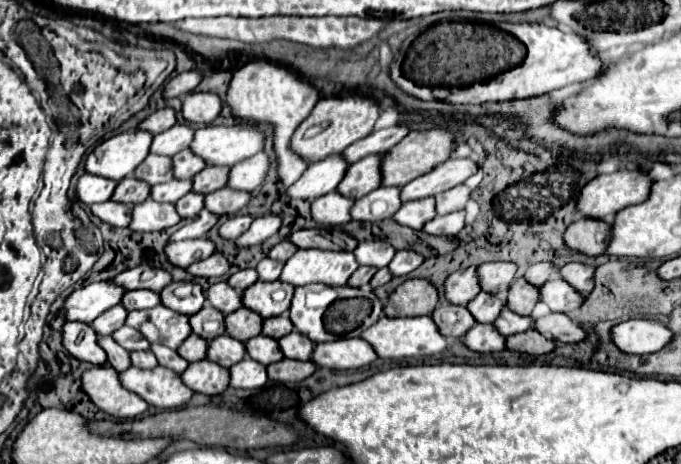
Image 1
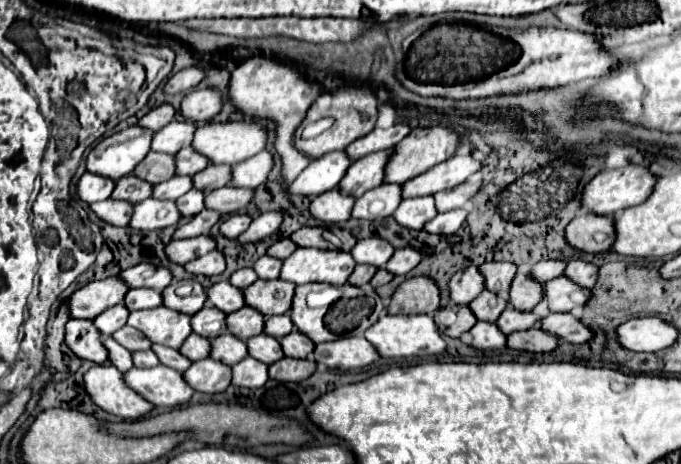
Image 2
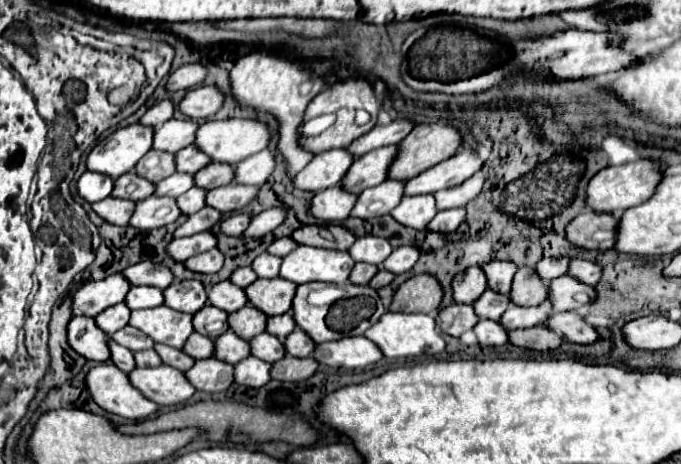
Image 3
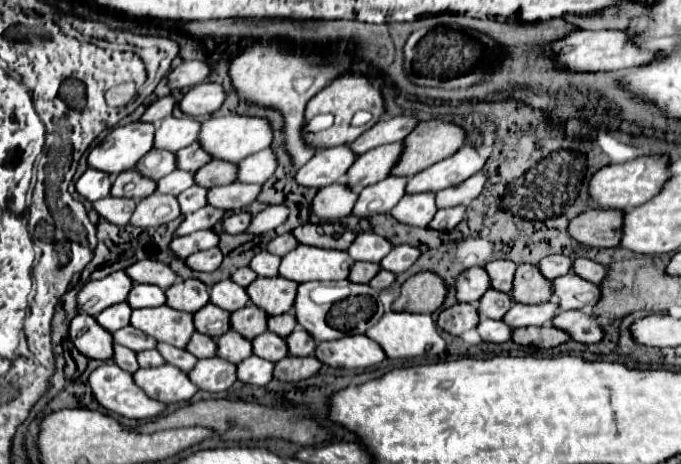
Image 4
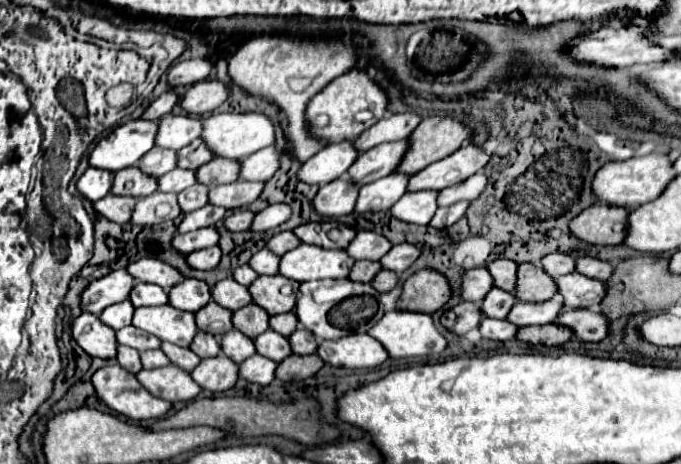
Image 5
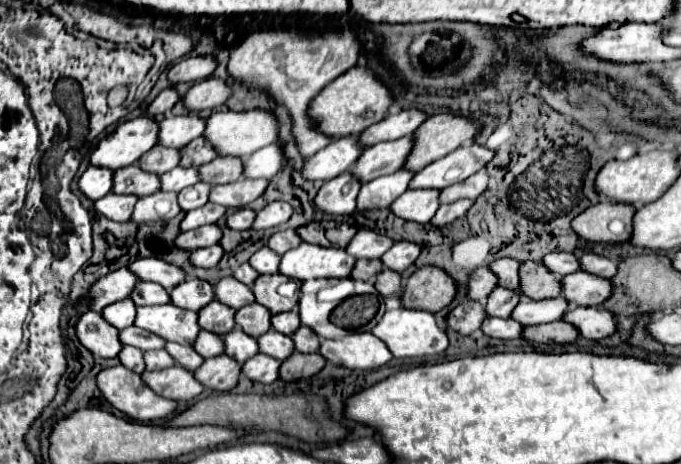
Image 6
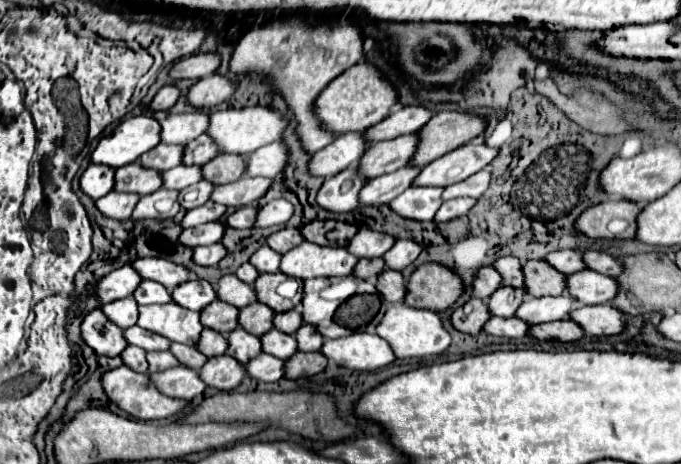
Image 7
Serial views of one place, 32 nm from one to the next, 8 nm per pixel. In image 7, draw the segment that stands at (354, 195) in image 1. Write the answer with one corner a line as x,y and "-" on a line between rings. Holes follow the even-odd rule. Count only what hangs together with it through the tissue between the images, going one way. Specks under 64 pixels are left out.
404,134
392,140
384,140
384,142
374,142
368,152
362,156
358,170
362,172
362,176
366,176
368,180
380,176
380,174
388,174
394,172
396,168
402,168
404,164
410,164
416,146
418,146
418,134

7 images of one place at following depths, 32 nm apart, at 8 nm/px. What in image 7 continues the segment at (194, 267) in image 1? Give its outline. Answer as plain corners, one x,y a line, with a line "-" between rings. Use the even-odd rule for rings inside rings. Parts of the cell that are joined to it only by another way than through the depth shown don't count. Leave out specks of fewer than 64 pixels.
216,242
216,244
210,244
210,246
196,246
194,248
194,260
200,266
216,266
226,254
228,254
228,250
224,248
222,242

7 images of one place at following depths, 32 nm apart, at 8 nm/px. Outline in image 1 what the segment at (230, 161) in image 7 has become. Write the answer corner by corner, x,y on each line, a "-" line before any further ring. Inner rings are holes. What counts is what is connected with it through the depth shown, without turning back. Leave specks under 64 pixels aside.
206,166
192,178
192,190
208,194
218,188
224,188
228,184
228,172
230,172
228,166

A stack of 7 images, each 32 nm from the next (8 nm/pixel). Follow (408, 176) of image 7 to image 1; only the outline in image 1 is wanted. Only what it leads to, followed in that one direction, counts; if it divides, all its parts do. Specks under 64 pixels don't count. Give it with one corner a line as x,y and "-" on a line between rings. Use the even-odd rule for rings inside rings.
380,186
374,192
368,192
352,206
352,220
358,222
378,222
392,218
396,208
400,208
400,188
398,186

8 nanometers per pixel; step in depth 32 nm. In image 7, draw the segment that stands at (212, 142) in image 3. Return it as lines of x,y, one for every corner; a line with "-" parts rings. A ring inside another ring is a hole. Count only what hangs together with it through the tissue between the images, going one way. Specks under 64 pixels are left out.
248,106
248,108
228,108
228,110
218,110
210,114
210,128
208,134
210,138
220,146
222,152
232,152
232,154
242,154
248,156
254,150
272,144
276,140
282,140
284,130
288,122
286,118
272,106

